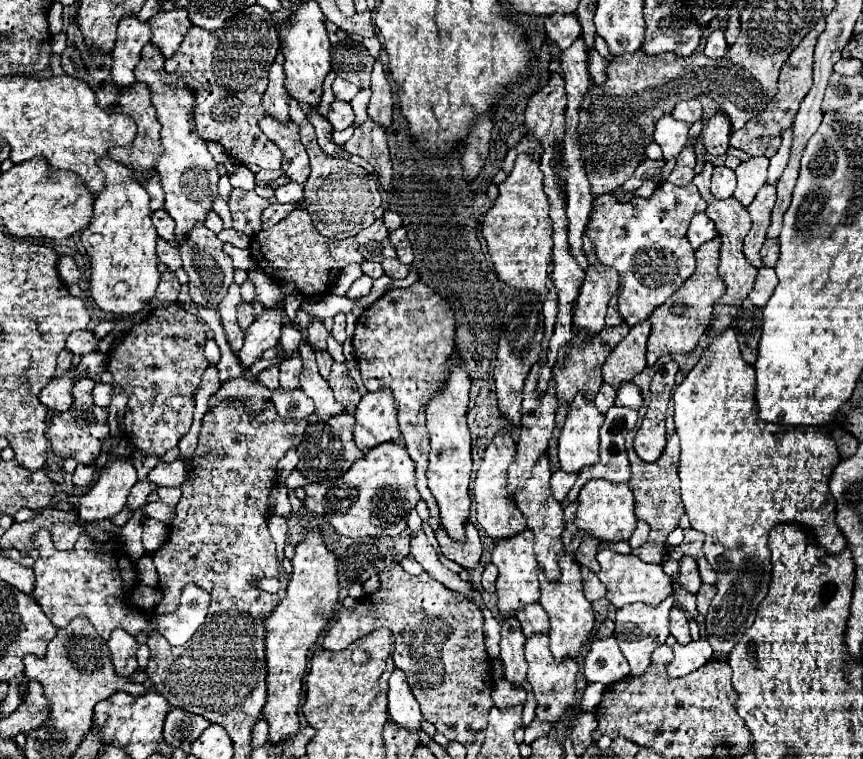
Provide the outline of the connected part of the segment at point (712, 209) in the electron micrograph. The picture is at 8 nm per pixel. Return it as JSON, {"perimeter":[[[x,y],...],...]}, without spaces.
{"perimeter":[[[706,162],[703,167],[703,172],[699,176],[695,176],[695,186],[699,188],[701,196],[705,198],[707,202],[707,208],[705,214],[715,222],[717,226],[717,232],[721,236],[721,264],[719,264],[719,276],[725,280],[727,284],[727,292],[715,302],[715,308],[713,308],[713,316],[711,316],[711,324],[709,324],[709,334],[705,338],[701,338],[701,342],[697,344],[697,348],[689,354],[677,354],[677,362],[681,366],[681,370],[687,374],[699,360],[701,352],[703,352],[703,346],[709,342],[711,336],[717,336],[721,334],[733,320],[733,316],[737,314],[737,310],[741,308],[741,302],[747,298],[747,294],[751,292],[753,284],[755,284],[755,276],[757,276],[757,270],[747,262],[747,258],[743,256],[743,238],[747,236],[747,232],[751,230],[751,218],[749,218],[749,212],[745,210],[745,206],[741,206],[739,201],[734,197],[718,200],[710,192],[710,182],[714,166],[711,166],[710,162]]]}

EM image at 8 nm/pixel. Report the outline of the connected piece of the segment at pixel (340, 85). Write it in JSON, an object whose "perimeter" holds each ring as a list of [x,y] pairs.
{"perimeter":[[[339,76],[335,78],[335,82],[333,82],[333,94],[335,94],[335,98],[337,98],[337,100],[351,102],[351,100],[355,98],[355,94],[357,94],[357,92],[359,92],[359,88],[357,88],[357,86],[353,86],[353,84],[345,82],[345,80],[341,80]]]}

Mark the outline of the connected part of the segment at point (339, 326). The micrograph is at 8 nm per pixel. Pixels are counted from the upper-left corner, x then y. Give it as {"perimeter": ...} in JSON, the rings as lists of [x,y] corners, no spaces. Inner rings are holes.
{"perimeter":[[[337,314],[335,316],[335,324],[333,324],[333,330],[331,330],[331,336],[343,344],[345,342],[345,314]]]}

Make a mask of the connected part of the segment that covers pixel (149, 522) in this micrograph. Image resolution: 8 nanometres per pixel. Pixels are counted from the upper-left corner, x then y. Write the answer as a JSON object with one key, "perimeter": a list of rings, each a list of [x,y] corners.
{"perimeter":[[[145,518],[143,520],[143,546],[149,554],[157,552],[159,546],[167,540],[167,526],[159,520]]]}

